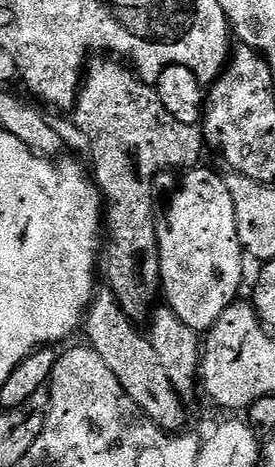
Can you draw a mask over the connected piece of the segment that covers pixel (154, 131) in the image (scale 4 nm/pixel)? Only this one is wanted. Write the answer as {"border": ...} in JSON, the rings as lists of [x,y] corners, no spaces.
{"border":[[[97,55],[86,64],[83,70],[83,80],[81,90],[77,93],[77,104],[71,110],[71,120],[73,124],[79,127],[79,131],[83,131],[83,135],[89,140],[88,154],[93,155],[93,165],[97,168],[95,172],[95,183],[101,190],[104,200],[107,202],[107,244],[104,246],[103,252],[99,257],[99,269],[109,280],[108,290],[117,296],[117,302],[123,311],[131,320],[141,323],[152,314],[155,308],[155,302],[158,300],[161,288],[161,256],[159,255],[159,235],[157,227],[159,224],[159,209],[157,213],[157,205],[153,202],[153,180],[157,177],[160,169],[181,169],[180,171],[188,171],[194,167],[200,166],[201,152],[206,152],[207,146],[205,138],[200,128],[188,125],[187,123],[179,123],[179,119],[175,119],[167,112],[167,107],[163,107],[163,99],[159,99],[156,88],[150,82],[141,80],[136,72],[128,64],[122,63],[120,60],[114,59],[109,55]]]}

